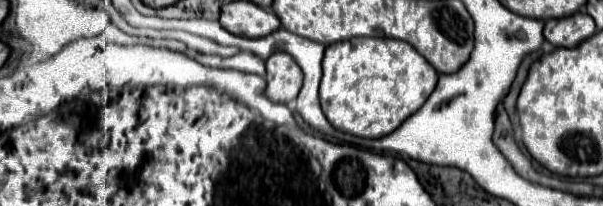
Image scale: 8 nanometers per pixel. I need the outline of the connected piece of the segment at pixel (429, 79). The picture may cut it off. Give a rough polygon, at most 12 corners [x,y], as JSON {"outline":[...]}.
{"outline":[[403,40],[325,48],[333,128],[381,138],[423,106],[437,70]]}

